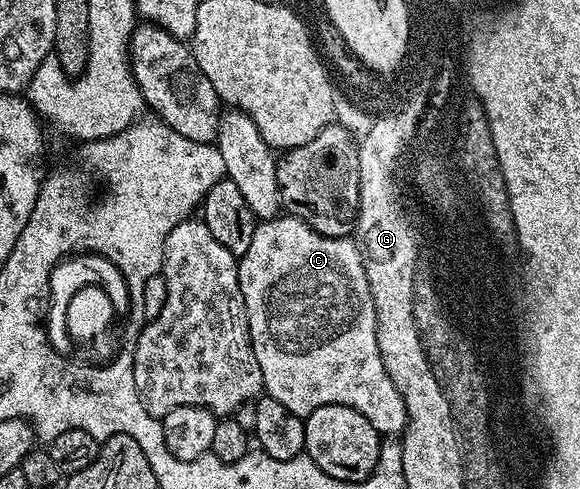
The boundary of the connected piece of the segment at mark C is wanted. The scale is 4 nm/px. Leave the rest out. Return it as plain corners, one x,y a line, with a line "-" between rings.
287,213
281,214
275,219
257,222
254,229
254,241
250,241
250,249
246,249
246,253
239,256
238,259
238,281
246,305
248,336
252,342
254,357
258,357
258,369
262,369
262,381
267,398
282,401
282,405
286,405
286,409
290,409
290,413
301,417
307,417
310,413
314,413
314,409
318,409
322,405
346,405
350,409
362,413
362,417
366,417
366,421
370,421
370,425
374,425
374,429
382,437
396,437
403,432
404,427
408,424
406,405
398,393
394,381
390,381
390,377
382,365
382,357
378,353
374,297
370,293
370,281
366,281
366,269
364,268
364,259
360,256
360,248
351,238
326,237
322,233
310,229
310,225
306,225
301,219
296,219

